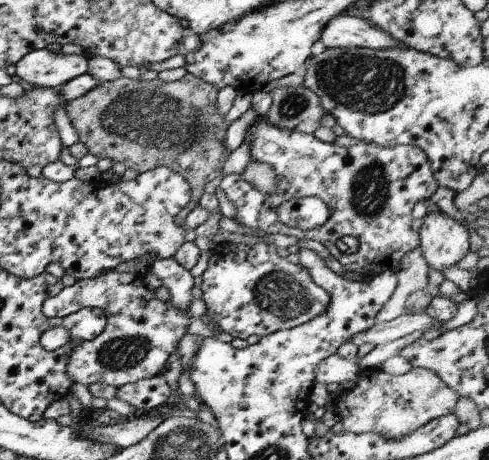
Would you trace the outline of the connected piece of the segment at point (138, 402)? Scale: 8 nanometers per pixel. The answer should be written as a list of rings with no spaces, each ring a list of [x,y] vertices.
[[[162,373],[148,379],[141,379],[134,383],[127,383],[117,387],[115,397],[135,408],[136,413],[153,413],[154,408],[161,406],[171,390],[163,378]]]

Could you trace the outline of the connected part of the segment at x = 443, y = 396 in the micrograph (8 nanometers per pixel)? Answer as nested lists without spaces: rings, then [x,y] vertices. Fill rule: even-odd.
[[[411,367],[409,371],[396,376],[380,371],[378,368],[368,369],[364,374],[359,374],[358,379],[353,388],[340,392],[332,408],[338,415],[343,430],[356,434],[374,432],[386,439],[402,439],[402,436],[410,434],[418,426],[434,418],[453,413],[459,397],[432,370],[421,367]]]

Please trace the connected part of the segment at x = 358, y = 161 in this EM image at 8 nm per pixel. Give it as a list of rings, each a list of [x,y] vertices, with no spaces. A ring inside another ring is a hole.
[[[261,116],[258,119],[254,120],[254,123],[249,126],[246,135],[244,136],[244,140],[247,140],[249,146],[249,156],[251,161],[255,162],[265,162],[268,164],[275,173],[275,190],[270,192],[269,194],[263,194],[260,190],[256,190],[251,184],[247,183],[243,180],[241,174],[231,174],[227,176],[219,176],[221,178],[221,182],[218,187],[223,191],[227,200],[233,203],[233,208],[236,209],[235,221],[239,224],[243,224],[247,228],[251,228],[251,230],[259,230],[259,232],[263,232],[263,234],[270,233],[279,233],[295,236],[297,239],[311,239],[320,242],[327,250],[329,251],[330,256],[333,256],[339,264],[344,268],[345,271],[355,271],[363,276],[374,277],[375,275],[381,274],[382,272],[395,272],[397,268],[399,268],[400,260],[403,258],[403,255],[410,250],[413,250],[418,245],[418,234],[411,230],[411,210],[415,204],[420,203],[423,199],[429,198],[430,194],[437,188],[438,184],[435,182],[434,176],[431,174],[430,162],[428,161],[427,155],[420,150],[419,147],[401,144],[395,145],[392,147],[382,147],[376,145],[375,143],[366,143],[365,141],[359,141],[357,144],[354,144],[352,147],[339,147],[334,145],[333,143],[324,143],[315,139],[312,134],[300,133],[297,131],[290,131],[287,129],[282,129],[269,122],[264,121]],[[299,196],[317,196],[322,201],[323,204],[327,207],[329,211],[327,220],[318,227],[309,230],[300,230],[295,229],[293,227],[288,227],[284,225],[282,222],[279,222],[274,217],[274,208],[278,207],[282,202],[288,201],[289,199],[299,198]],[[343,236],[353,236],[355,240],[357,240],[358,245],[355,252],[351,254],[337,252],[335,247],[335,242],[339,240],[339,238],[343,238]]]

